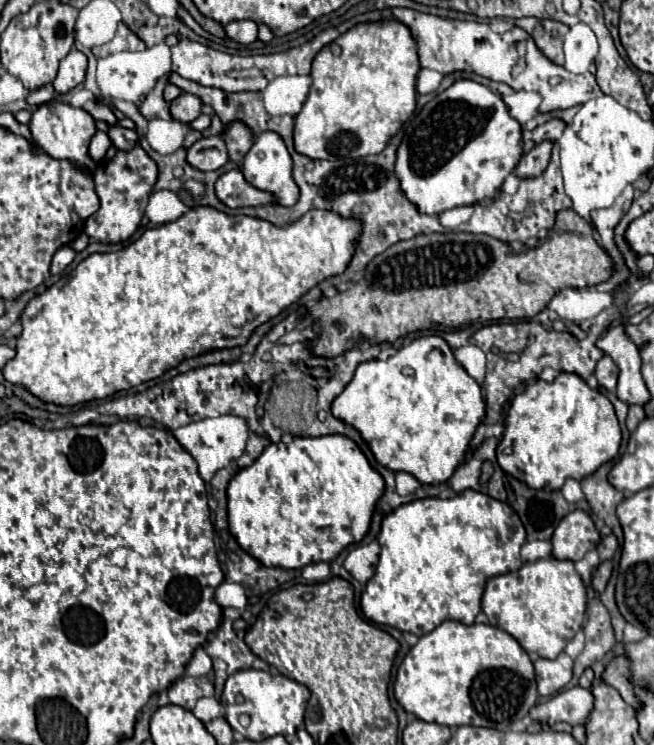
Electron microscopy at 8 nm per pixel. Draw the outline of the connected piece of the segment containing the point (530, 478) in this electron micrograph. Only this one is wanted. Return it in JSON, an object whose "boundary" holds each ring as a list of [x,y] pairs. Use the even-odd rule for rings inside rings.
{"boundary":[[[558,373],[552,383],[542,379],[526,383],[506,407],[502,425],[504,433],[498,443],[498,465],[504,469],[504,473],[524,481],[528,487],[544,491],[560,489],[568,477],[578,481],[588,477],[588,473],[594,473],[600,465],[612,461],[618,455],[622,439],[612,403],[600,391],[590,389],[586,381],[576,373]],[[506,447],[512,447],[510,455],[502,451]]]}

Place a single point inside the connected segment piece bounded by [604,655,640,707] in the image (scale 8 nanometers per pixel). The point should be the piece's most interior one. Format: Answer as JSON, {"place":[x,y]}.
{"place":[616,674]}

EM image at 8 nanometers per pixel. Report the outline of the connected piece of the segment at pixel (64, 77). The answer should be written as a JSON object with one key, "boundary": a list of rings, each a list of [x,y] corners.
{"boundary":[[[74,47],[60,61],[60,69],[52,85],[60,95],[66,95],[68,91],[72,91],[74,87],[78,87],[84,81],[84,75],[86,75],[86,55]]]}

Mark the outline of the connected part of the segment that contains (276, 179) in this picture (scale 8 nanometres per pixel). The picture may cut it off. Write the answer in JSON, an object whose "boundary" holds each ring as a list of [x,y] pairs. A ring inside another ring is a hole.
{"boundary":[[[264,131],[256,137],[252,149],[244,157],[242,171],[244,171],[244,177],[248,177],[248,181],[252,181],[252,185],[256,185],[258,189],[268,189],[274,195],[276,203],[288,205],[288,207],[296,203],[298,187],[292,179],[292,157],[290,157],[290,153],[288,153],[288,149],[278,133]]]}

